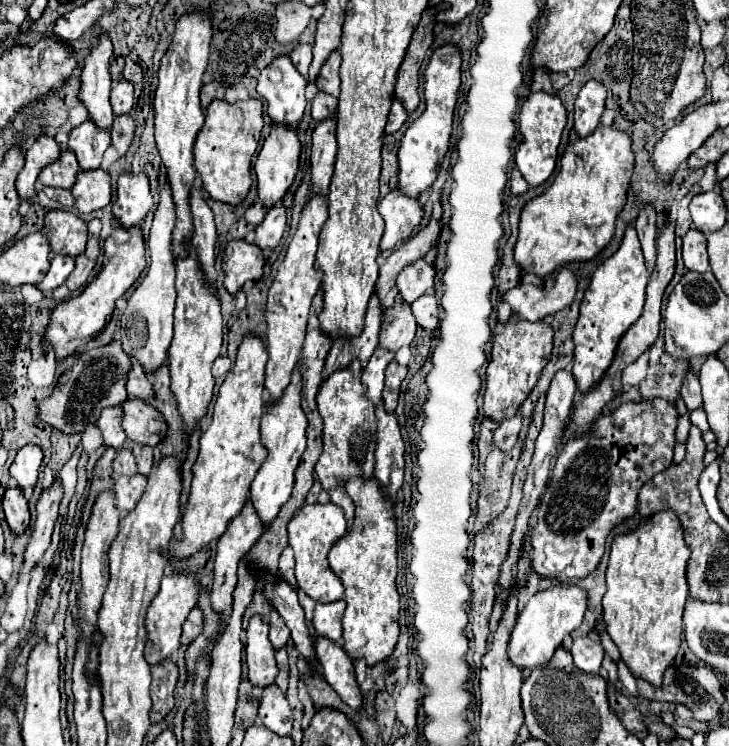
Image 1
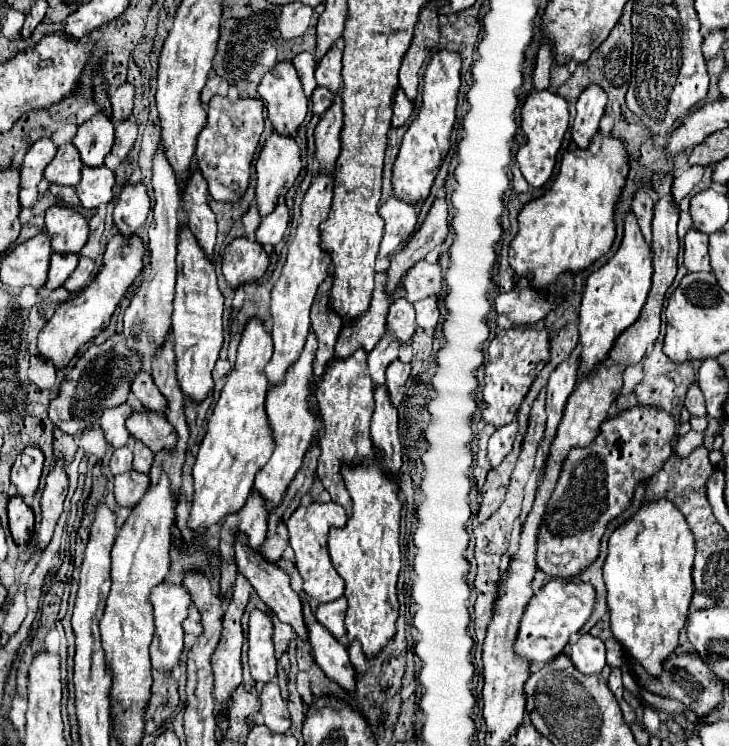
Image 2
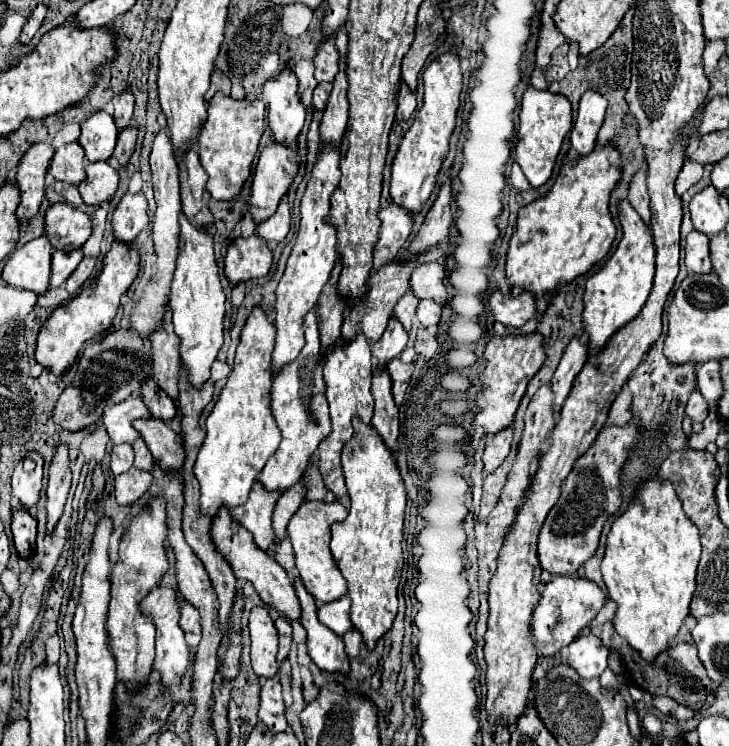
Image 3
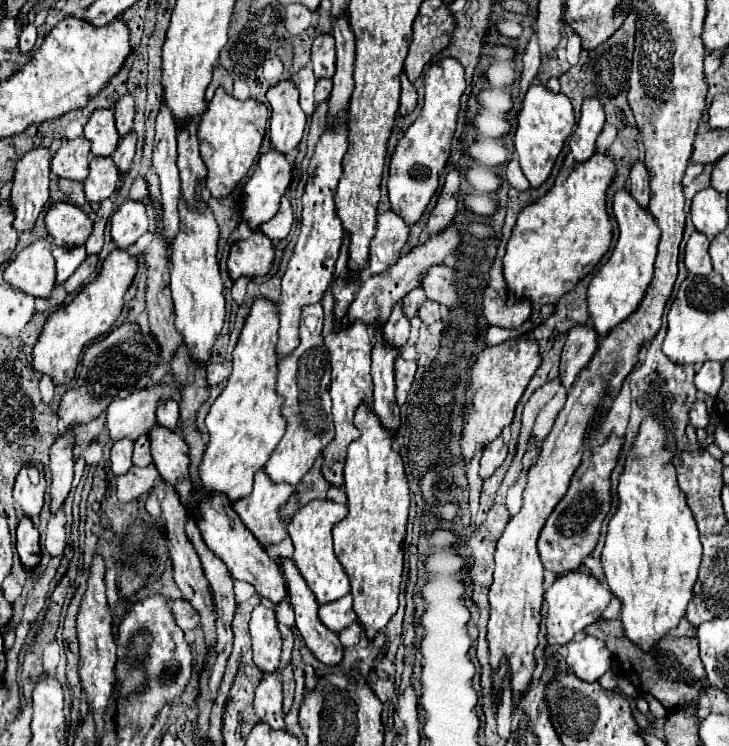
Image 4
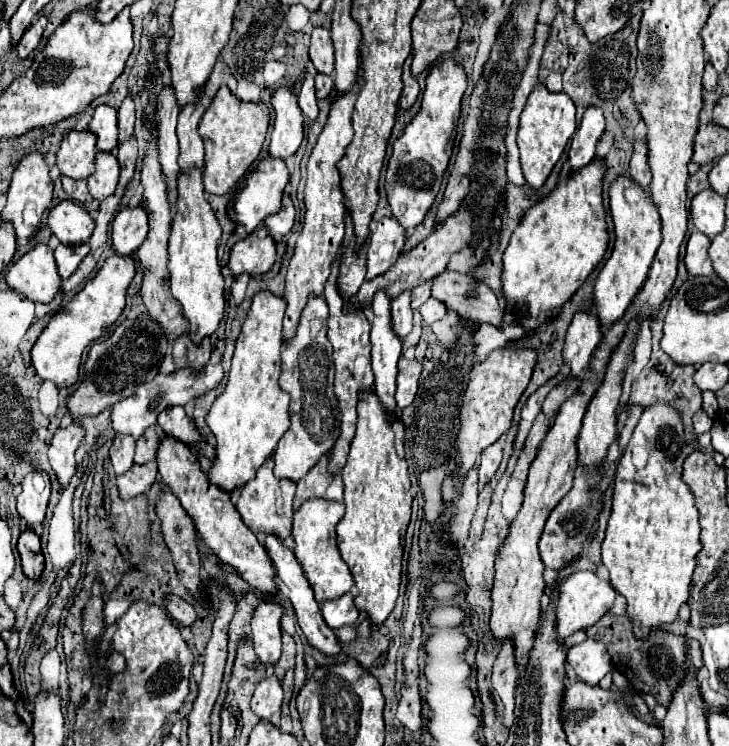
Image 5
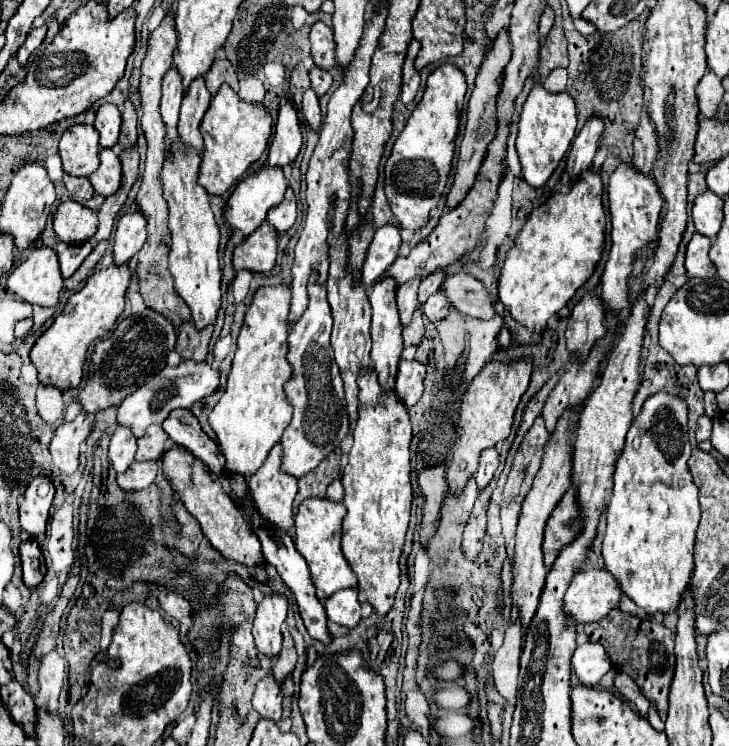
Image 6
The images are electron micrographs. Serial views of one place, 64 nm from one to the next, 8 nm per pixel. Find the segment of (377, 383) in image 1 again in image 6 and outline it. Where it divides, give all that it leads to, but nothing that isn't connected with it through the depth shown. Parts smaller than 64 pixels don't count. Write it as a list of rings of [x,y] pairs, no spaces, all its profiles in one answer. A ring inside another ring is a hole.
[[[408,280],[408,284],[402,284],[396,294],[398,310],[400,310],[400,322],[408,324],[412,318],[412,312],[418,308],[418,286],[422,280]]]

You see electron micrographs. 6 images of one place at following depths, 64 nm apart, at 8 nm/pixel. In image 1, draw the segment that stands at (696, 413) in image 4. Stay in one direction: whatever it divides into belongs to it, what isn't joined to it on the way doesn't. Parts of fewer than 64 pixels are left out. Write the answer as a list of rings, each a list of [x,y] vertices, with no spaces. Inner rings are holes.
[[[688,372],[688,376],[684,378],[684,386],[682,386],[682,400],[686,402],[688,410],[698,410],[704,406],[702,402],[702,394],[700,394],[700,384],[698,384],[698,376],[694,372]]]

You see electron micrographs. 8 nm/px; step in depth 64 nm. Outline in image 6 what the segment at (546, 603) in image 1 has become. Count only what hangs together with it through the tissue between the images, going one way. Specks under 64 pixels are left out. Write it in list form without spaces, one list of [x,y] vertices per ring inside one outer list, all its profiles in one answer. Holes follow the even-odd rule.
[[[606,568],[580,570],[568,586],[564,610],[578,624],[598,622],[612,608],[618,608],[622,596],[624,592],[620,592],[620,584],[616,584],[616,578]]]

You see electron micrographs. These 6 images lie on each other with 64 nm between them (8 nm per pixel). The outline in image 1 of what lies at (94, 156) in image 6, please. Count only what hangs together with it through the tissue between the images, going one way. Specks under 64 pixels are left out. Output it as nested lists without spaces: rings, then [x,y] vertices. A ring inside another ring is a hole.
[[[64,148],[60,152],[60,158],[52,164],[48,164],[42,172],[40,172],[40,182],[44,186],[58,186],[58,188],[72,188],[72,184],[76,182],[76,174],[78,174],[80,166],[76,164],[76,156],[72,156],[72,152],[68,152],[68,148]]]

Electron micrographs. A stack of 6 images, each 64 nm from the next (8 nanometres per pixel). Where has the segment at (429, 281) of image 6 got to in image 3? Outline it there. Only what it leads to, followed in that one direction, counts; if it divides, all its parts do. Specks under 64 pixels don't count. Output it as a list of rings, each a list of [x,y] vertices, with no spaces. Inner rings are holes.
[[[408,292],[406,296],[402,296],[394,308],[394,316],[404,324],[406,330],[412,328],[414,324],[414,316],[416,316],[416,308],[418,308],[418,302],[416,296],[412,296],[412,292]]]

